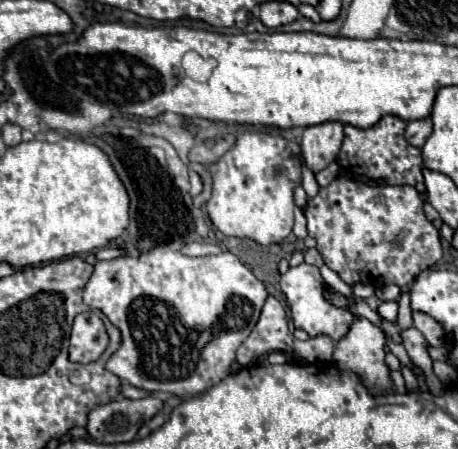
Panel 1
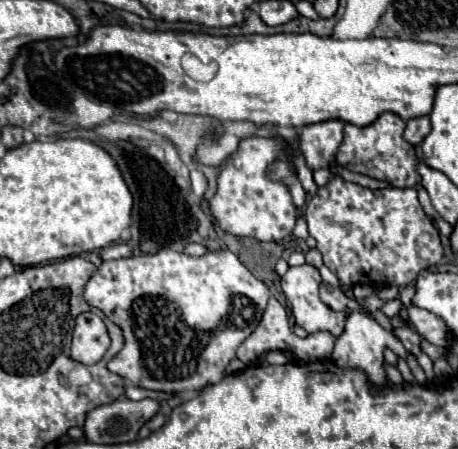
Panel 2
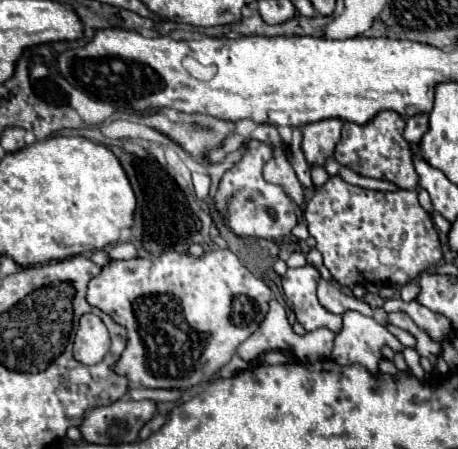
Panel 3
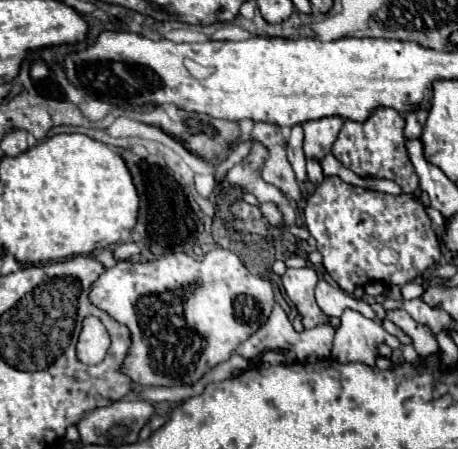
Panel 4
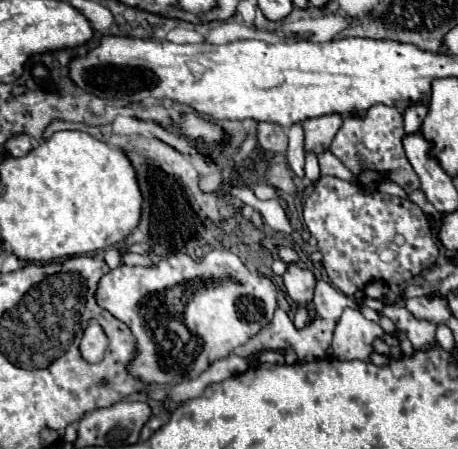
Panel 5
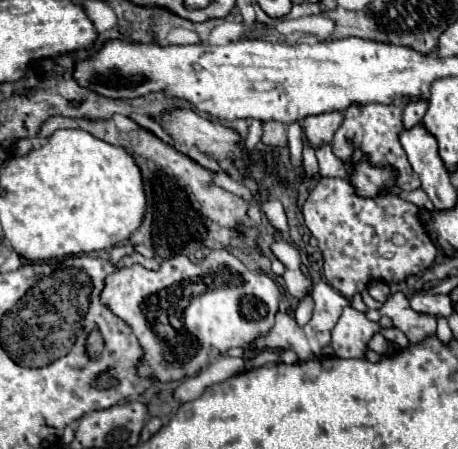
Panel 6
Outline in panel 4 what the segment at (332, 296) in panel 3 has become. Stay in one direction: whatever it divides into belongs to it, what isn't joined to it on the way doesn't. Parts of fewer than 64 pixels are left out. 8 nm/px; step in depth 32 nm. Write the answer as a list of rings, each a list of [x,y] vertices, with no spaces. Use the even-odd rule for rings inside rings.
[[[324,278],[316,286],[316,300],[326,316],[342,316],[346,308],[352,308],[352,310],[366,310],[366,318],[372,318],[372,320],[376,318],[374,310],[366,302],[356,300],[354,296],[348,296],[346,292],[342,292],[340,286],[334,286]]]

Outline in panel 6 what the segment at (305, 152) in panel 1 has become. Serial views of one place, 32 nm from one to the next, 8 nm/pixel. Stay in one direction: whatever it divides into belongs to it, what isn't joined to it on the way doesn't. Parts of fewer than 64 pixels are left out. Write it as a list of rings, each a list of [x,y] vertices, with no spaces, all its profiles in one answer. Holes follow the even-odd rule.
[[[326,112],[320,116],[308,116],[302,120],[302,128],[306,134],[306,142],[312,148],[320,148],[324,144],[332,142],[332,136],[340,128],[344,120],[342,112]]]

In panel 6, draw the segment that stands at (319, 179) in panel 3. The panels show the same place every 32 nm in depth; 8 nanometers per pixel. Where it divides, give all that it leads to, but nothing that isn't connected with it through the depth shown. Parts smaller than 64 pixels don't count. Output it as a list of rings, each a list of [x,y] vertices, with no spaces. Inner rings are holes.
[[[304,140],[304,170],[307,176],[313,177],[318,173],[318,160],[314,154],[314,148],[310,148]]]

